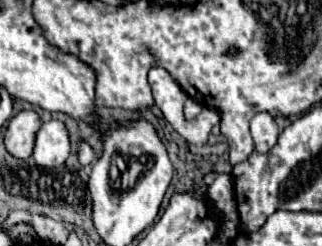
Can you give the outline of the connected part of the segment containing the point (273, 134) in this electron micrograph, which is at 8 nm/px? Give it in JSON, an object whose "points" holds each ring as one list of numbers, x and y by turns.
{"points":[[267,112,255,114,255,118,251,120,251,134,253,134,255,150,257,152,269,152,273,148,273,144,277,142,277,136,279,136,279,128,277,128,275,118]]}

